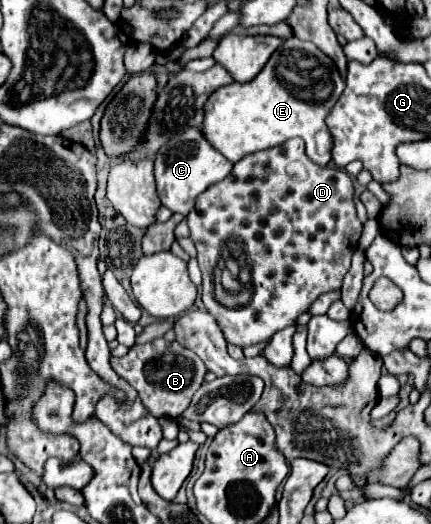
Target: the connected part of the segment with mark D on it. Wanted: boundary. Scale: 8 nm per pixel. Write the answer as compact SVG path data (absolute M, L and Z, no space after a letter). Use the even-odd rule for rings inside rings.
M292 138L280 146L248 154L236 162L228 178L212 184L208 190L204 190L204 194L200 194L200 198L196 198L194 210L188 214L188 226L202 270L202 302L218 322L228 342L240 348L272 338L276 330L294 324L294 320L306 312L320 294L340 290L362 232L362 222L356 216L350 176L340 168L322 168L314 164L304 152L302 138ZM232 236L244 242L244 254L248 258L254 286L252 300L242 308L226 308L214 298L214 268L224 242Z

